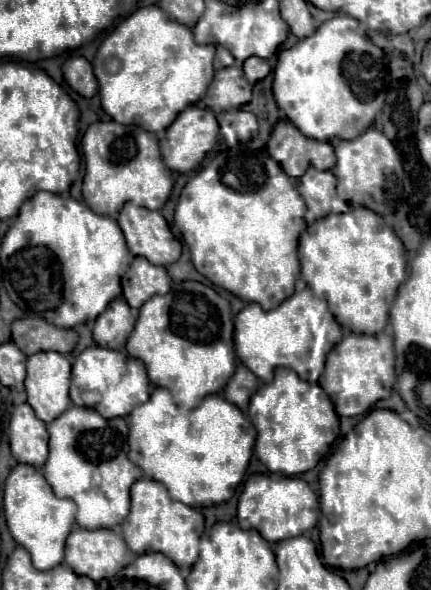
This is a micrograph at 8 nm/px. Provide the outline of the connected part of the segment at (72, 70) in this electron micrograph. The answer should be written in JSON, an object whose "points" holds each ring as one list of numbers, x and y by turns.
{"points":[[74,55,66,59,62,65,62,71,64,71,66,83,82,97,92,97,96,93,98,83,96,83,92,65,82,55]]}

